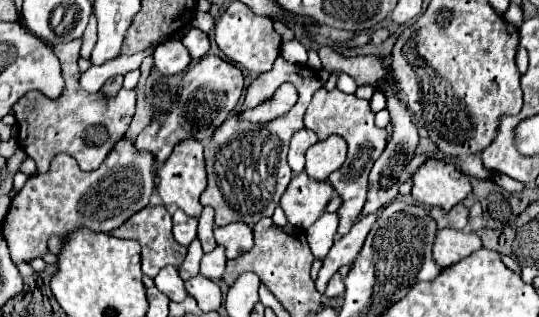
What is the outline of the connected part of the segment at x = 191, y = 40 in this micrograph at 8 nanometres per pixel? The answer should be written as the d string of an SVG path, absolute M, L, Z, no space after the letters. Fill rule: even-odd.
M190 28L184 36L182 36L182 44L188 48L190 56L194 60L200 60L202 56L206 56L208 48L210 48L210 42L208 42L208 36L198 30L198 28Z

